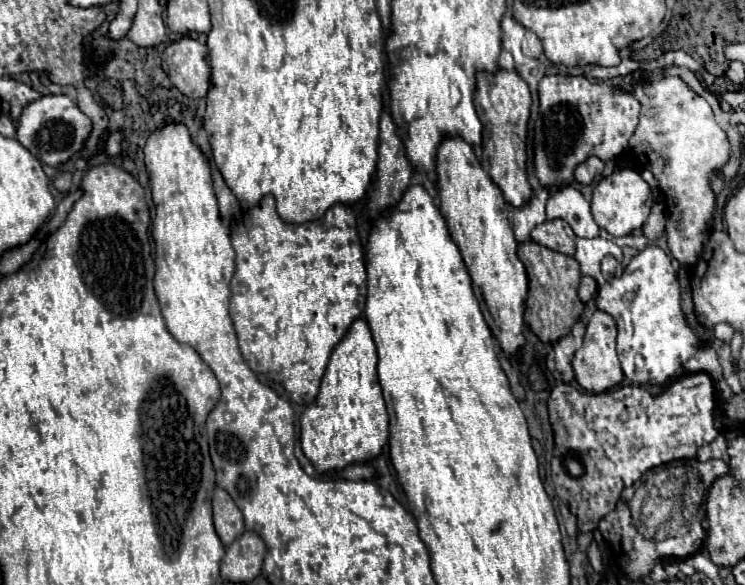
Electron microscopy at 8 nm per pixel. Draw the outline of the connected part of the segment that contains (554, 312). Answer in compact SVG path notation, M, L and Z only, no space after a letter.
M535 241L519 243L517 255L525 265L529 277L529 293L527 293L525 315L523 315L525 323L543 343L557 343L561 337L565 337L571 331L573 323L583 313L583 303L577 297L577 287L581 279L579 265L573 257L551 251Z

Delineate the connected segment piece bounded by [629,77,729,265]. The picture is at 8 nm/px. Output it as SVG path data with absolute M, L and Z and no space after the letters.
M663 77L661 81L637 85L631 91L641 103L641 119L629 141L629 147L649 159L659 187L663 189L669 209L667 245L681 265L697 263L707 221L715 209L715 195L709 187L709 173L729 159L729 141L715 123L709 103L693 93L679 77Z

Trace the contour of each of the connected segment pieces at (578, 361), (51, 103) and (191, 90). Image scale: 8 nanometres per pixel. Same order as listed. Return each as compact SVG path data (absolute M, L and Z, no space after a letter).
M595 311L593 317L587 323L587 331L583 337L581 349L575 351L573 355L573 371L575 371L575 381L591 393L601 393L607 389L617 387L623 381L623 371L615 353L615 337L617 337L617 327L611 315L605 311Z
M45 95L23 107L17 127L17 139L37 159L45 161L47 165L59 165L79 153L91 133L91 125L91 119L81 113L79 107L67 95Z
M183 37L163 51L163 69L171 83L189 99L207 97L211 89L211 65L207 61L207 45Z

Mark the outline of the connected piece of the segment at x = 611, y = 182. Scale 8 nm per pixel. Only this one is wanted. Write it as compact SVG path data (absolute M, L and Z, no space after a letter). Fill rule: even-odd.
M633 169L615 171L611 177L599 181L593 189L591 199L591 213L601 229L605 229L613 237L625 237L635 229L641 229L647 221L653 207L653 193L651 187L643 181L643 177Z

